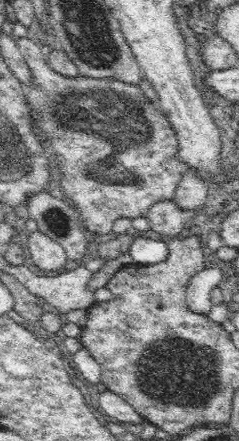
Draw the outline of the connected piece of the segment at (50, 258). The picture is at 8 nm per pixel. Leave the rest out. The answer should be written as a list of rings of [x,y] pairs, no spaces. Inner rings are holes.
[[[39,231],[30,233],[27,246],[32,257],[30,262],[45,271],[62,270],[68,261],[63,247]]]

